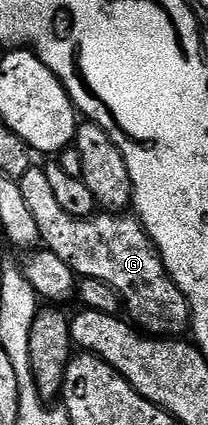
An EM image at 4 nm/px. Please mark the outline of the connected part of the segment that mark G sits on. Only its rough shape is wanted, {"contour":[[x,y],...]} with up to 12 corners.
{"contour":[[43,168],[19,183],[47,252],[109,285],[127,320],[189,332],[186,295],[135,216],[66,215]]}

